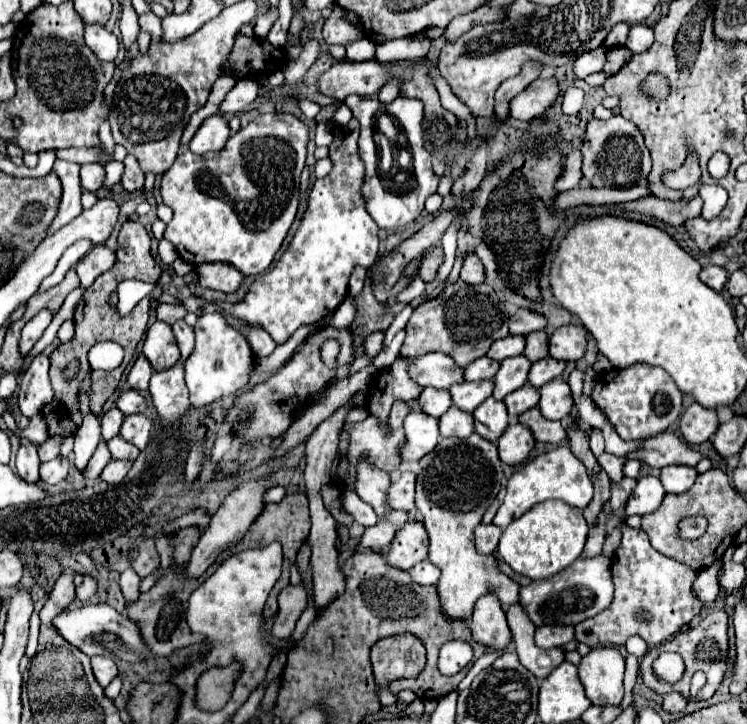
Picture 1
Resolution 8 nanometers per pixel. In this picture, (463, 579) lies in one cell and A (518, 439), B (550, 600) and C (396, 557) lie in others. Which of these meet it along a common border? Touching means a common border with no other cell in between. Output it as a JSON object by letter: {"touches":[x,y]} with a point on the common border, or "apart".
{"A":{"touches":[498,454]},"B":{"touches":[518,594]},"C":{"touches":[427,538]}}

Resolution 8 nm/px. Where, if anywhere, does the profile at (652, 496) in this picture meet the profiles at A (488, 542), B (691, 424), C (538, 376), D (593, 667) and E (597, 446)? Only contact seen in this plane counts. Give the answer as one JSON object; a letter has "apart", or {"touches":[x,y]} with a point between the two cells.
{"A":"apart","B":"apart","C":"apart","D":"apart","E":"apart"}

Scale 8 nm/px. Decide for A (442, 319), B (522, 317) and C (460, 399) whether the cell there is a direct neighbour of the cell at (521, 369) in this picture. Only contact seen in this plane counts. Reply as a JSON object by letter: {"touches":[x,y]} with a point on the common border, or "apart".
{"A":"apart","B":"apart","C":{"touches":[493,387]}}

